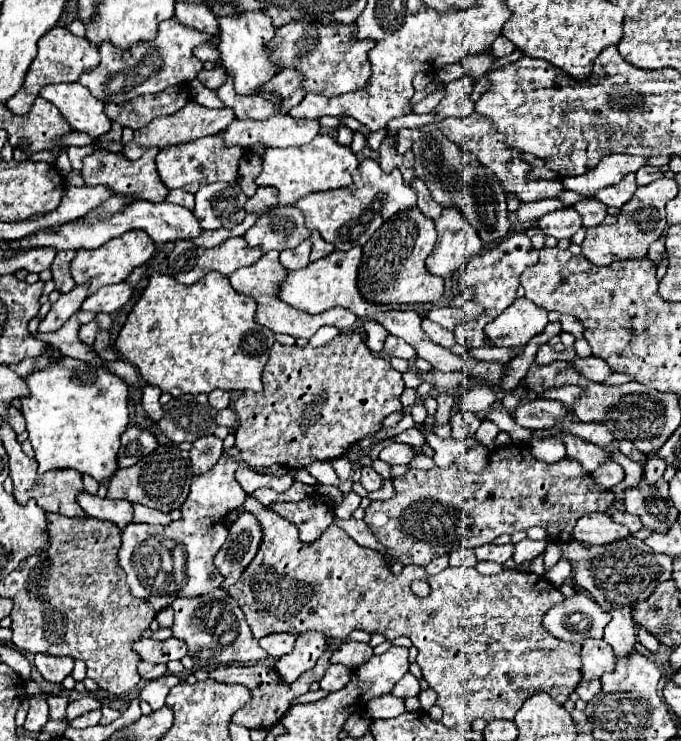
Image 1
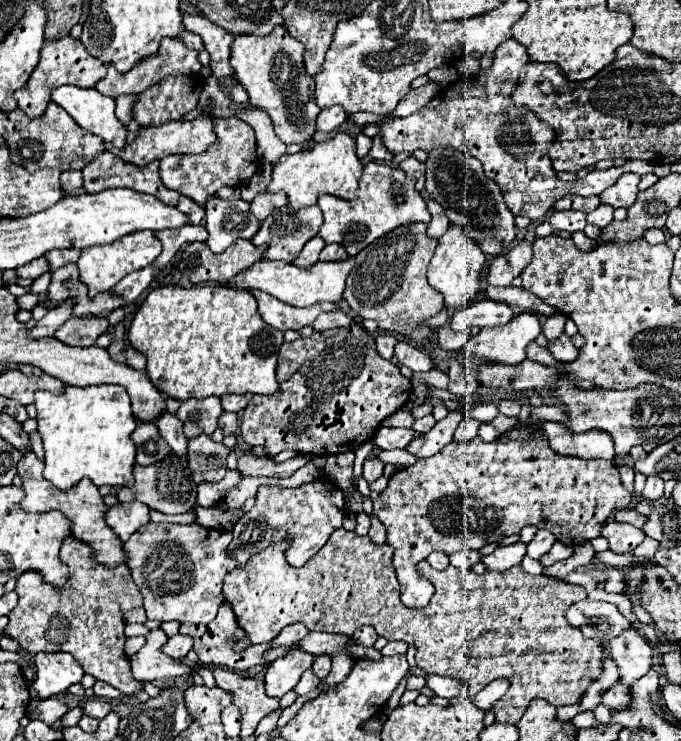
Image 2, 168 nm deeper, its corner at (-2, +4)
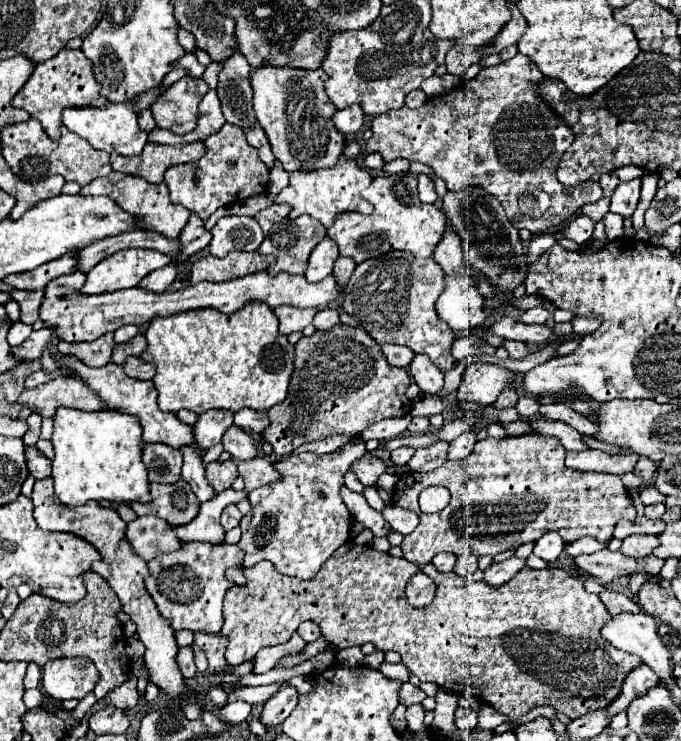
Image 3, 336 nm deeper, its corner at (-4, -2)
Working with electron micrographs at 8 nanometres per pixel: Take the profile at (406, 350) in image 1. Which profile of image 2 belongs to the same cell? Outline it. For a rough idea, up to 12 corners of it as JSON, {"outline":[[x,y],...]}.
{"outline":[[407,340],[395,344],[395,358],[413,372],[433,368],[431,356]]}

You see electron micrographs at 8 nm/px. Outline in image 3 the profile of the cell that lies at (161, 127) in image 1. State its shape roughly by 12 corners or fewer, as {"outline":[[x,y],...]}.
{"outline":[[203,142],[147,144],[139,156],[111,154],[115,172],[163,182],[171,166],[199,160]]}

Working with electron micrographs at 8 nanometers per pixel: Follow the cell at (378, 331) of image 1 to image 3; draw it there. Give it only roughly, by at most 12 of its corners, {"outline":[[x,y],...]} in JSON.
{"outline":[[383,344],[387,362],[407,368],[415,356],[411,348]]}

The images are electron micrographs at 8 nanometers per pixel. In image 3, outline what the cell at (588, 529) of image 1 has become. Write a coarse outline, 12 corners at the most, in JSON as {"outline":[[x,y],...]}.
{"outline":[[629,536],[621,552],[633,558],[649,556],[657,536]]}

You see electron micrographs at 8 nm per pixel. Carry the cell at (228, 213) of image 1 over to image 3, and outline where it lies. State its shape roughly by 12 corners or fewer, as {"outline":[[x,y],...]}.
{"outline":[[225,216],[211,228],[209,252],[253,252],[263,242],[255,218]]}

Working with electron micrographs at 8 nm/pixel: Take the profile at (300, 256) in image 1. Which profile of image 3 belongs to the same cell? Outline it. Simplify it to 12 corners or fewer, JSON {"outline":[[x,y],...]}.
{"outline":[[323,238],[311,252],[305,278],[319,282],[333,272],[339,248]]}

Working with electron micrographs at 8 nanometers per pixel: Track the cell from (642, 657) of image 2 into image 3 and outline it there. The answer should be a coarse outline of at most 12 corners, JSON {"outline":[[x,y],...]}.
{"outline":[[649,666],[627,674],[621,696],[609,706],[609,718],[623,712],[633,698],[659,684]]}

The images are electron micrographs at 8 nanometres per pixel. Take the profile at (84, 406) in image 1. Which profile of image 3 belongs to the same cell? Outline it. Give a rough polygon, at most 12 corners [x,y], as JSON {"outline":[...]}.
{"outline":[[59,408],[65,506],[151,500],[139,420]]}

